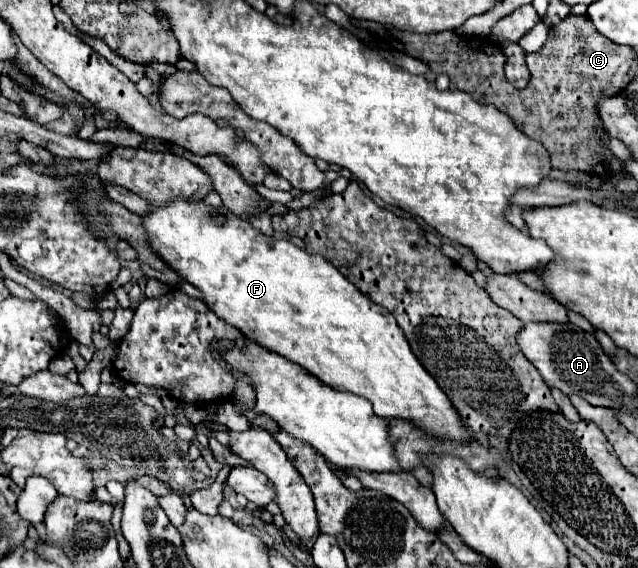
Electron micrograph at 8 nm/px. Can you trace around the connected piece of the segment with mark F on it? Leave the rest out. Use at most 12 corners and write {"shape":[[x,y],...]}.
{"shape":[[226,208],[144,216],[248,340],[382,418],[470,434],[396,318]]}

